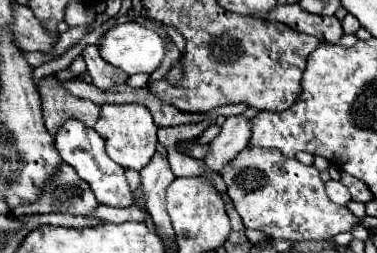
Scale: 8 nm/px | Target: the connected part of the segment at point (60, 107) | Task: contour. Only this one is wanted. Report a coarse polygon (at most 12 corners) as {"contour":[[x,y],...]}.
{"contour":[[54,75],[38,83],[44,121],[52,135],[66,119],[86,127],[98,105],[74,97]]}

